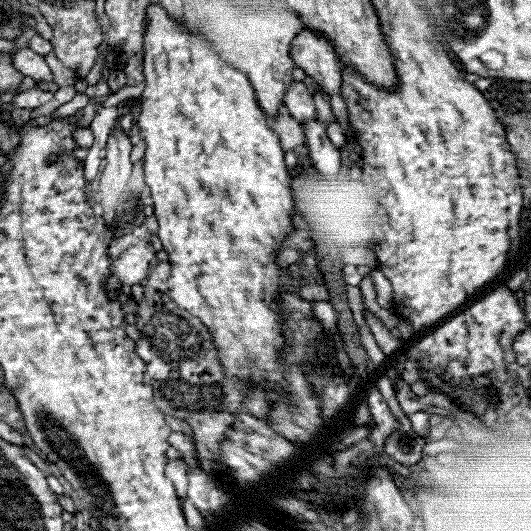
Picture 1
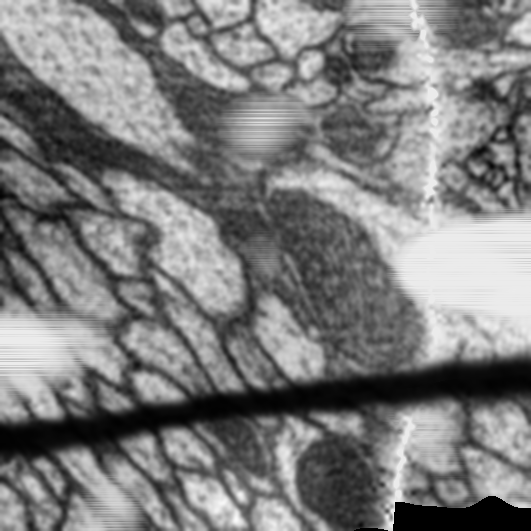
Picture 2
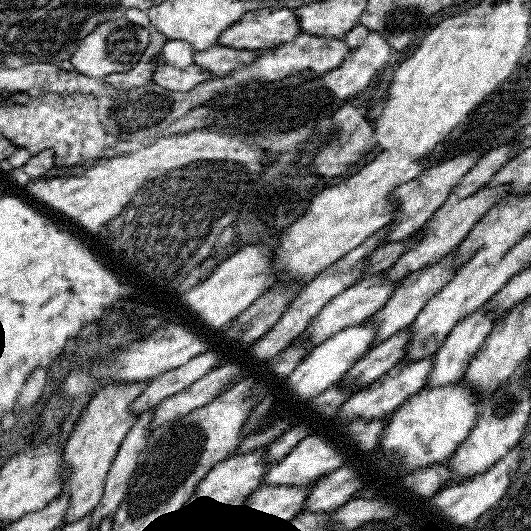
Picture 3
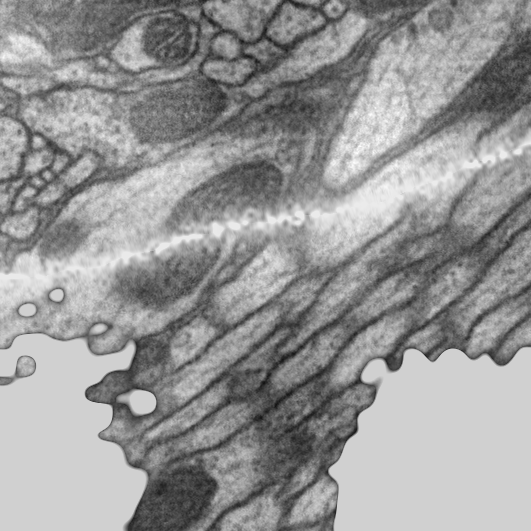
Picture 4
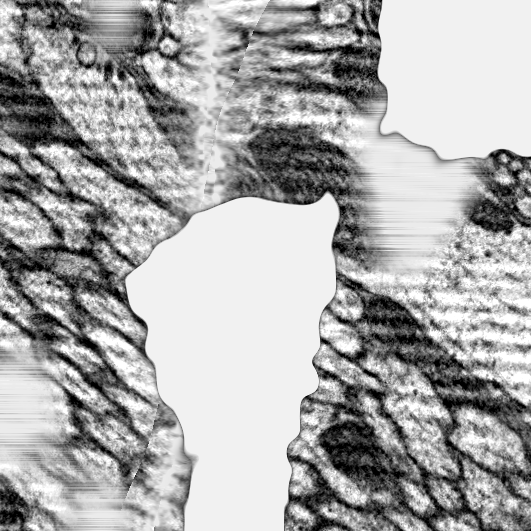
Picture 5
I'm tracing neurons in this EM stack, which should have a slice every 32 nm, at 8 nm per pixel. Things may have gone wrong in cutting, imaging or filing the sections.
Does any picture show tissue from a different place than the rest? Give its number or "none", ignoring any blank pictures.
1

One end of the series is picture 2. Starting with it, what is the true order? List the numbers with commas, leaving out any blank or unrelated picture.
2, 3, 4, 5

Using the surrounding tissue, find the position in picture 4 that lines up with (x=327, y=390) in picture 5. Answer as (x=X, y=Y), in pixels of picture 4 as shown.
(x=210, y=434)

